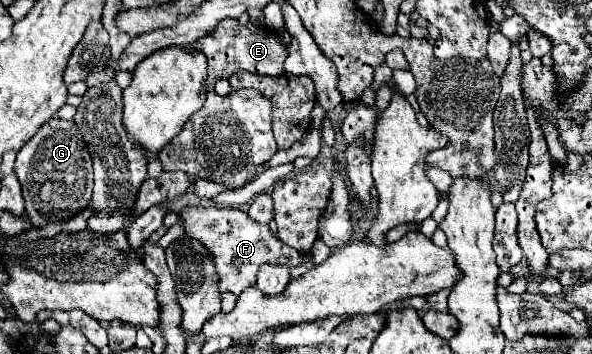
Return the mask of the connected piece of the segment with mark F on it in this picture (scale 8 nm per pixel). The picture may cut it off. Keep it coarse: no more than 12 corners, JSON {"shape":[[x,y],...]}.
{"shape":[[184,206],[220,294],[256,284],[262,264],[298,266],[302,252],[238,208]]}

